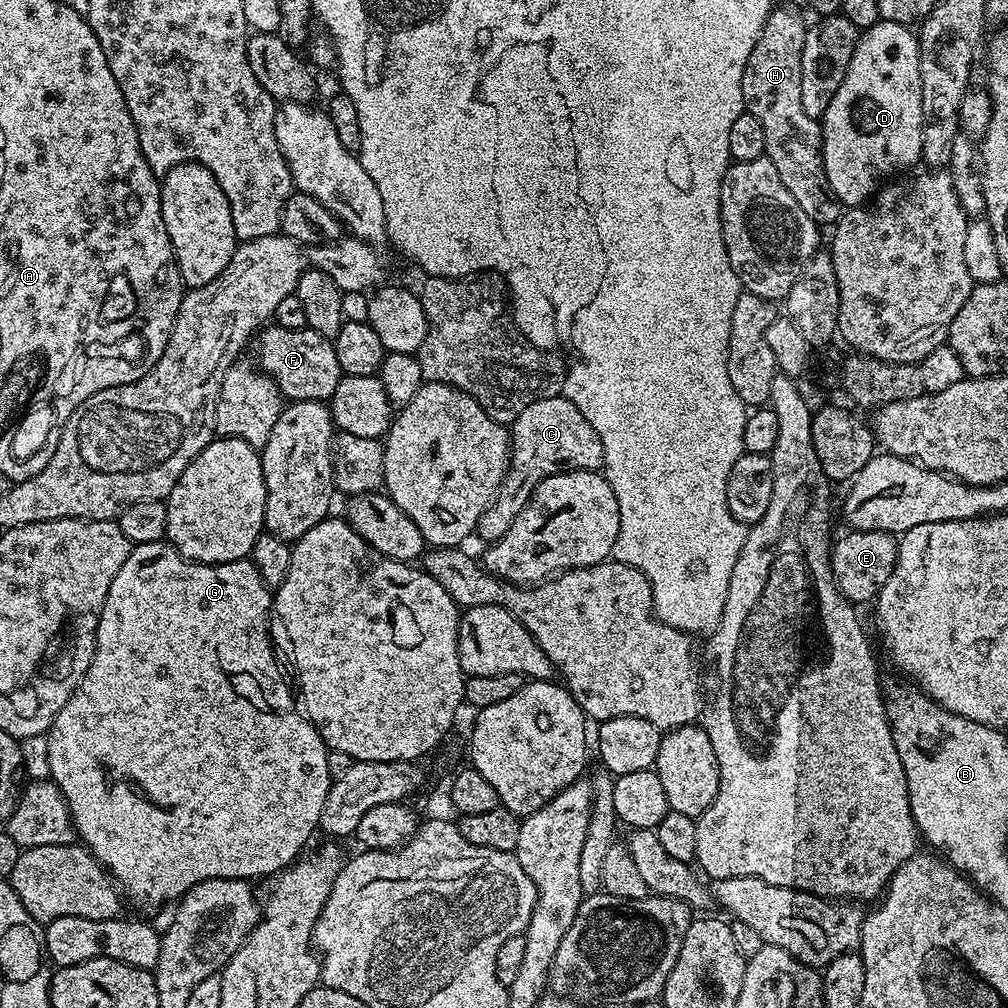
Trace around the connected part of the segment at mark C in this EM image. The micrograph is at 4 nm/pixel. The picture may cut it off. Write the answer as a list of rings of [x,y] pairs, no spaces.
[[[562,394],[554,398],[542,398],[538,402],[530,402],[522,414],[510,426],[510,459],[508,473],[500,484],[491,505],[480,515],[476,523],[478,536],[484,542],[502,538],[506,530],[510,530],[510,522],[527,504],[536,485],[555,472],[569,470],[600,470],[604,466],[604,451],[598,434],[594,434],[594,426],[582,418],[582,410],[574,406]]]

